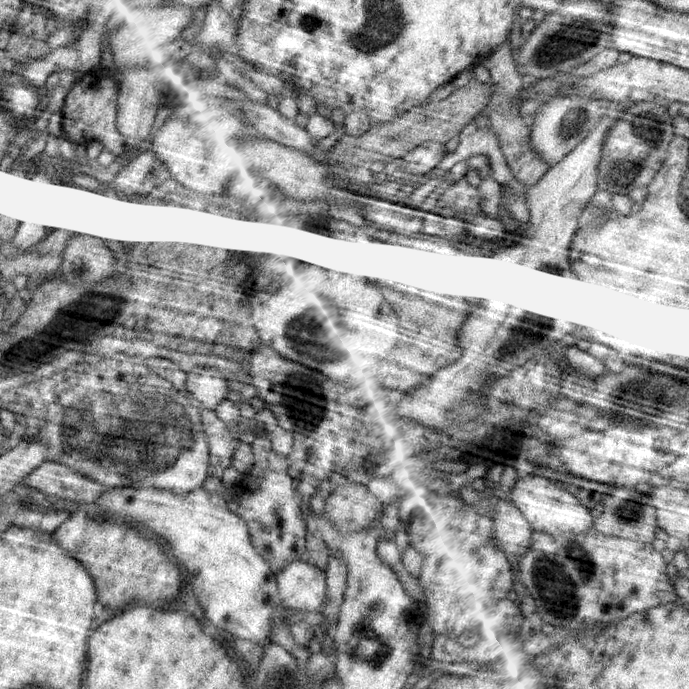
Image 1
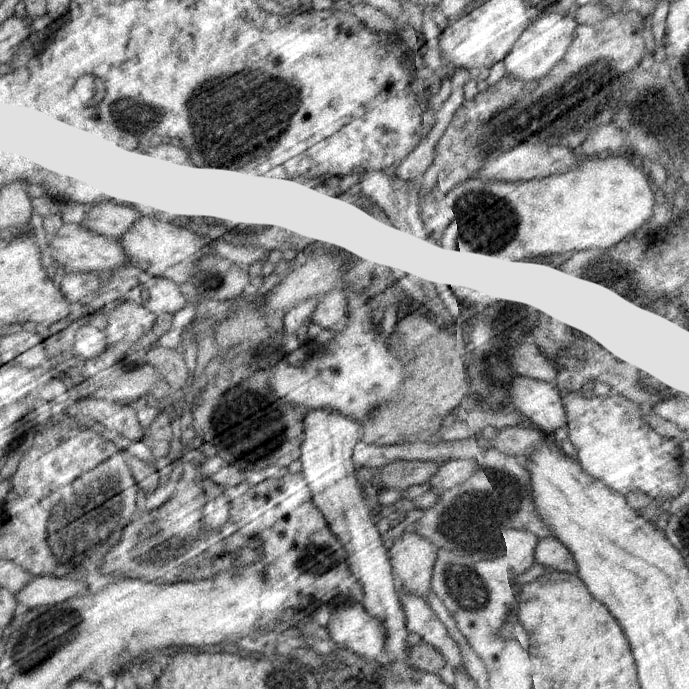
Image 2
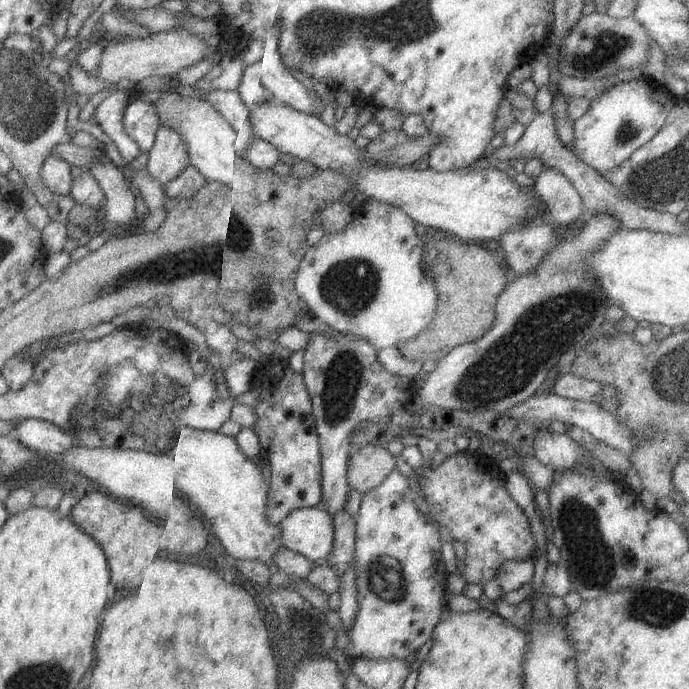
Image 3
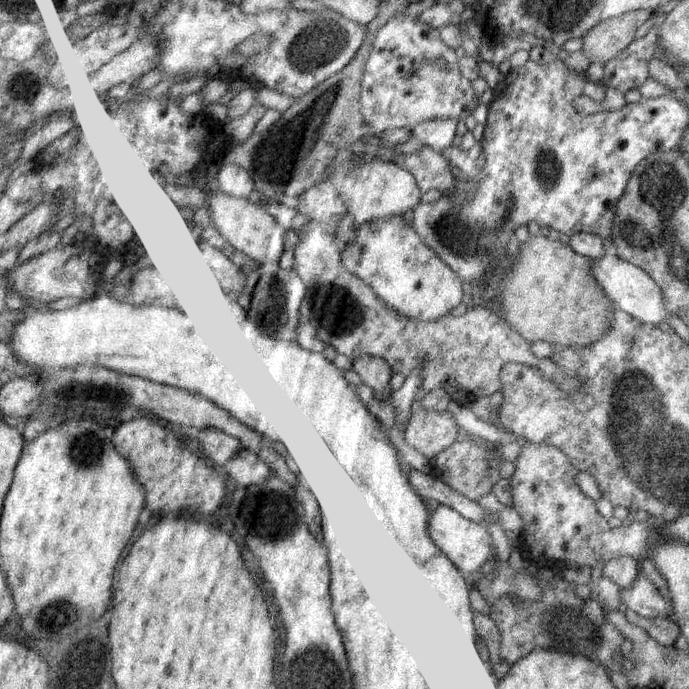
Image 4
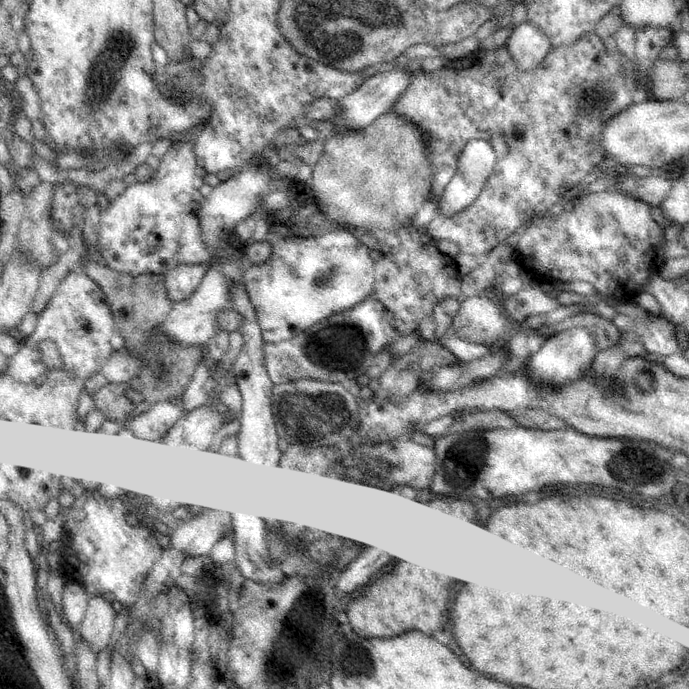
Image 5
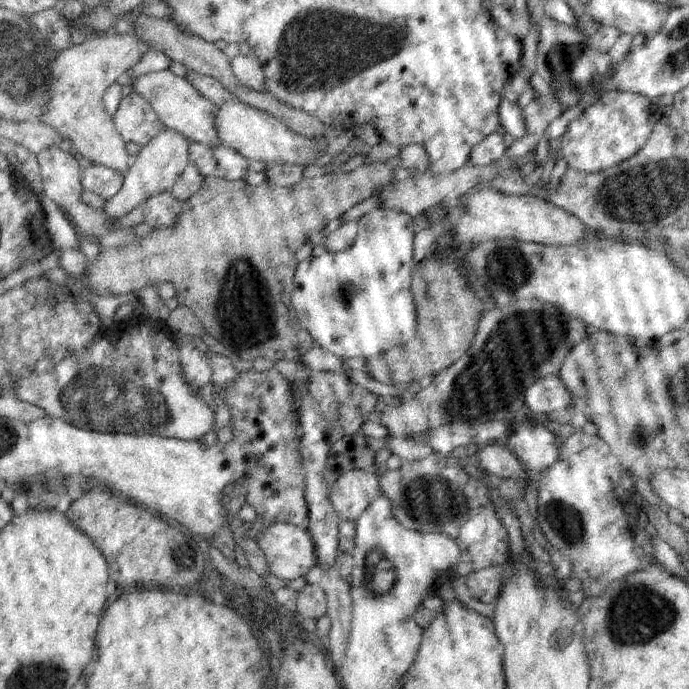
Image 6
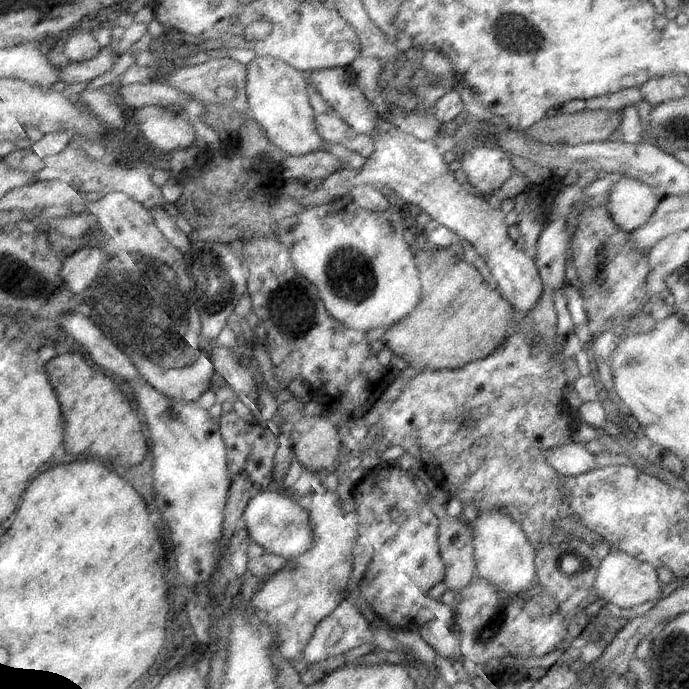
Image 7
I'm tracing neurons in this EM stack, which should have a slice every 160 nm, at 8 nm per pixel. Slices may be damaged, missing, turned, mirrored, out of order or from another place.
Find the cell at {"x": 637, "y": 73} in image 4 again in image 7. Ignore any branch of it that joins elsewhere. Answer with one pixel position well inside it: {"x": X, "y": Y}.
{"x": 516, "y": 396}

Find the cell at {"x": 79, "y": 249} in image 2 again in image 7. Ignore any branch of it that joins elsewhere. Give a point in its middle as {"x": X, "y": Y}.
{"x": 277, "y": 101}

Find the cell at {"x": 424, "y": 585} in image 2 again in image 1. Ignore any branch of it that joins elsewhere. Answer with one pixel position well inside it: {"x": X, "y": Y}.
{"x": 349, "y": 508}

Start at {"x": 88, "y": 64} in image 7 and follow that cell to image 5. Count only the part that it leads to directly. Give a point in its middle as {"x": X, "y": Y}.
{"x": 97, "y": 627}

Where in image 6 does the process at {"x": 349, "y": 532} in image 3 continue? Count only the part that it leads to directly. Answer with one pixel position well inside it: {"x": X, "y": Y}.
{"x": 338, "y": 596}

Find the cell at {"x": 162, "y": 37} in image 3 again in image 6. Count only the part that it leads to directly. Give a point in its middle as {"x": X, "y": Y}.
{"x": 78, "y": 77}

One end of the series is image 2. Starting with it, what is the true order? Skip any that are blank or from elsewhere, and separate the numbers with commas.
2, 6, 3, 1, 7, 5, 4

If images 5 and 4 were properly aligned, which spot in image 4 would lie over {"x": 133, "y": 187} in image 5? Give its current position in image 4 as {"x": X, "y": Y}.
{"x": 448, "y": 62}

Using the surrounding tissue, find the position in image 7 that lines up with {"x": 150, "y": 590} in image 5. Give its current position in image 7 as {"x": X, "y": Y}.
{"x": 81, "y": 125}

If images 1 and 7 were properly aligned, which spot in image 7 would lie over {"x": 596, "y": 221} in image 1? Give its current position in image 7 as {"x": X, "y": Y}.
{"x": 622, "y": 305}

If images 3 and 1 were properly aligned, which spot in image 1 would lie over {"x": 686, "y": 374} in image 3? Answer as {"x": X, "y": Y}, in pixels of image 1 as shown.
{"x": 636, "y": 399}

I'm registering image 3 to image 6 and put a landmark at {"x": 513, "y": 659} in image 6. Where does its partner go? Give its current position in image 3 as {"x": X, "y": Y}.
{"x": 517, "y": 643}

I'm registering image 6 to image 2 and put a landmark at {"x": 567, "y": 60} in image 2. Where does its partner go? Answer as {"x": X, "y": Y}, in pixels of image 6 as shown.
{"x": 629, "y": 150}

